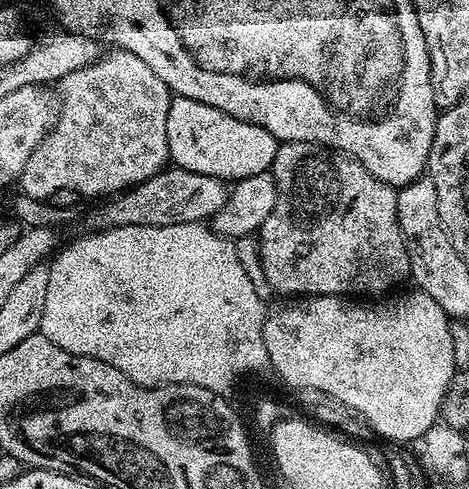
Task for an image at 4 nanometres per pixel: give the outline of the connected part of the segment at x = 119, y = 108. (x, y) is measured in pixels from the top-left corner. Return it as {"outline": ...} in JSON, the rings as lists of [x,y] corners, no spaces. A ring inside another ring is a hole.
{"outline":[[[108,50],[106,53],[100,54],[99,59],[93,61],[93,65],[85,65],[85,69],[77,69],[77,73],[69,73],[67,77],[60,79],[57,90],[59,90],[59,95],[57,91],[57,114],[51,130],[43,138],[41,145],[37,145],[37,149],[33,149],[33,157],[29,157],[29,161],[25,161],[25,169],[19,174],[17,186],[22,194],[34,199],[50,200],[51,195],[57,193],[57,189],[73,187],[80,197],[87,197],[87,195],[111,197],[116,193],[126,191],[129,187],[137,186],[141,181],[153,177],[158,171],[164,170],[168,166],[171,154],[169,153],[169,140],[165,137],[165,121],[169,118],[169,105],[173,96],[165,85],[165,81],[161,81],[161,77],[157,77],[157,73],[153,73],[153,69],[149,69],[149,65],[145,65],[145,61],[141,61],[141,57],[133,57],[133,53],[128,51]]]}

